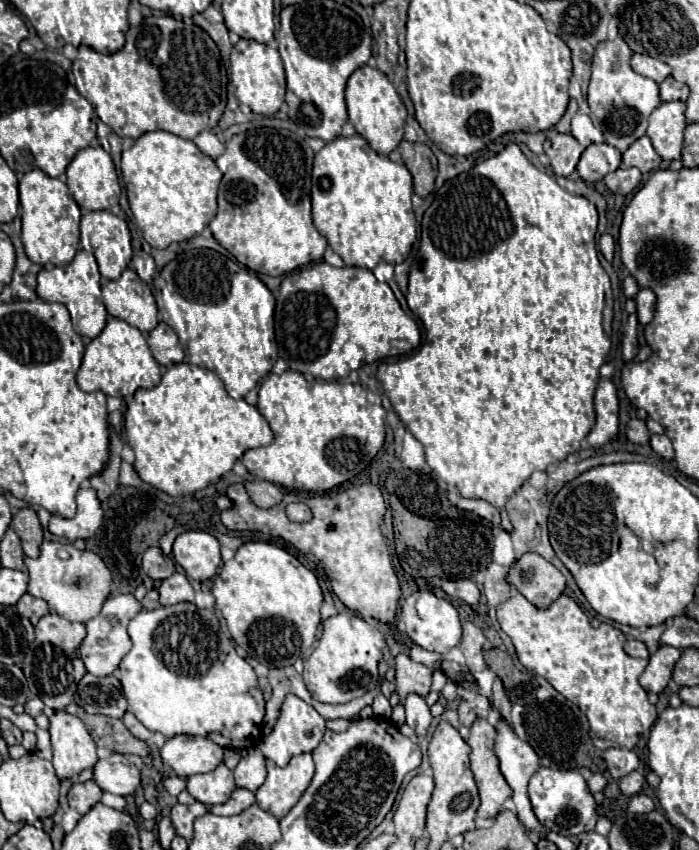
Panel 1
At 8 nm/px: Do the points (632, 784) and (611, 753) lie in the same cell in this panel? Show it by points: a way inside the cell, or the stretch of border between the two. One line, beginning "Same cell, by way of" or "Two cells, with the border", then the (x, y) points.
Two cells, with the border (619, 781), (622, 778), (624, 778), (624, 776), (630, 774), (630, 772), (634, 772), (634, 770), (642, 768)

